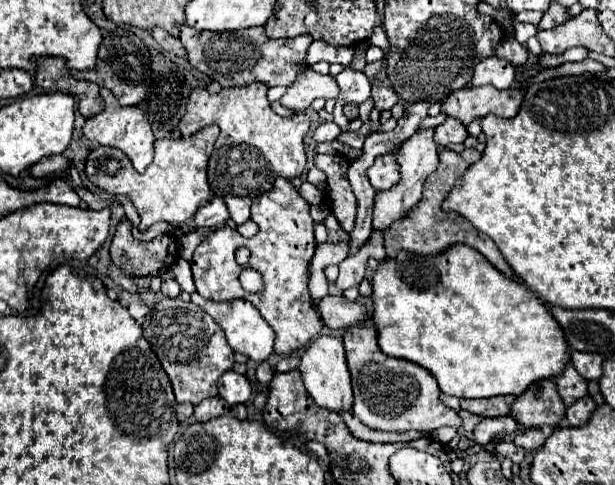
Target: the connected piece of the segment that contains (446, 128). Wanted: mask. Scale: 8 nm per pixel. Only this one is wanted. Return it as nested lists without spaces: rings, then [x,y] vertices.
[[[446,119],[442,125],[438,125],[434,129],[434,141],[444,147],[444,145],[452,145],[452,143],[464,143],[464,139],[468,137],[468,131],[464,125],[460,125],[460,121],[456,119]]]

